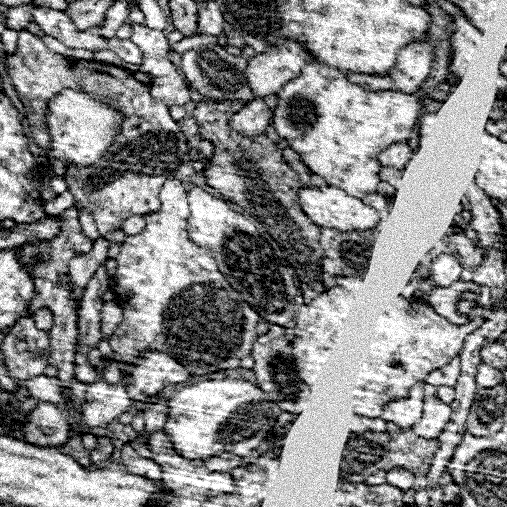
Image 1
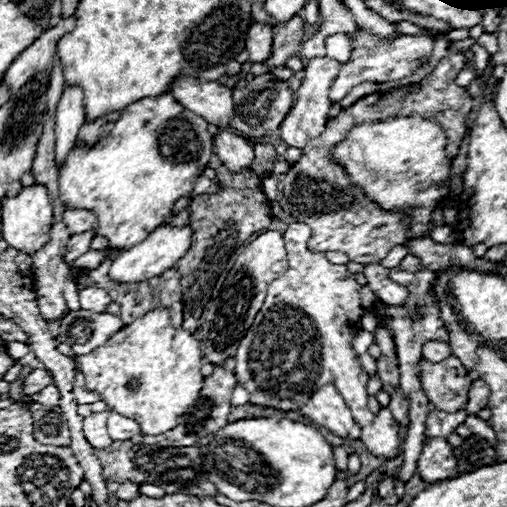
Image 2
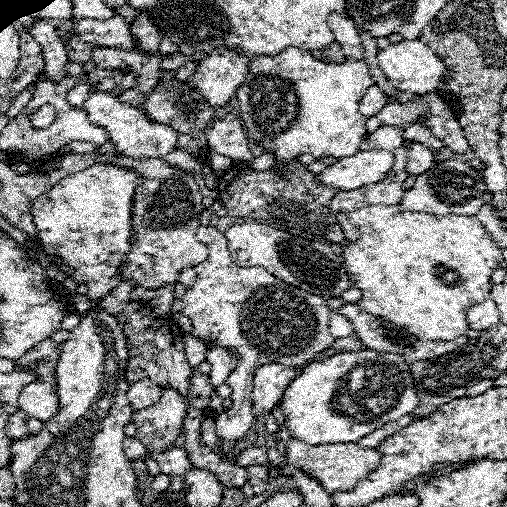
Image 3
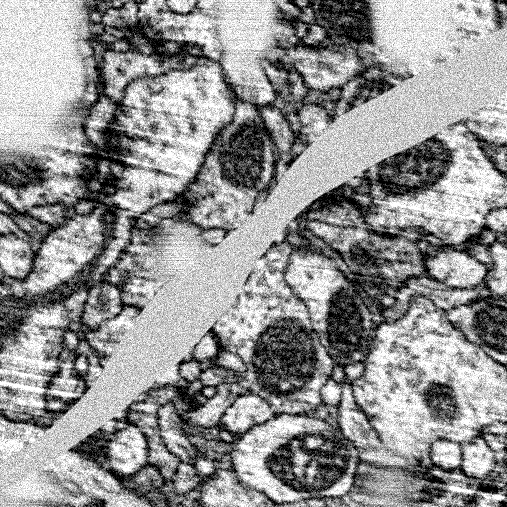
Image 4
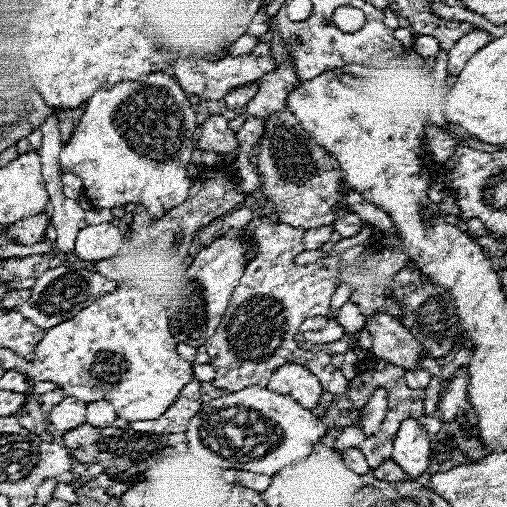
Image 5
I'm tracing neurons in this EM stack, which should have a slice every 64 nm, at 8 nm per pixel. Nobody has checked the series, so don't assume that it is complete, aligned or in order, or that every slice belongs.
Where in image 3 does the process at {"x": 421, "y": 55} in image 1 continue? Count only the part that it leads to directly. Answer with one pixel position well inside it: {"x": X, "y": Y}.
{"x": 342, "y": 26}

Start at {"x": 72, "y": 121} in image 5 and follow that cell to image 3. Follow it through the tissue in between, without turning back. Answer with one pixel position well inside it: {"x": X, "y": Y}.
{"x": 333, "y": 52}

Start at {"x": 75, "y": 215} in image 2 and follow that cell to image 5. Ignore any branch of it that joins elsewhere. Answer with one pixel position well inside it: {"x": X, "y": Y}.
{"x": 72, "y": 186}

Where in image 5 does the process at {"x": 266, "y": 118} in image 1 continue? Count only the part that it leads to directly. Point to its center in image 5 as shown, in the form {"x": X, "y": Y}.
{"x": 213, "y": 136}

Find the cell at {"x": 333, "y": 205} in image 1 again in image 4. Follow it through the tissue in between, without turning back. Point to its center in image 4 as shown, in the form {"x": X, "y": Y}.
{"x": 452, "y": 268}

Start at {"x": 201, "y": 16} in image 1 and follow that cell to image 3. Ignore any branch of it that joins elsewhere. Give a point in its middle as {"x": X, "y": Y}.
{"x": 147, "y": 35}

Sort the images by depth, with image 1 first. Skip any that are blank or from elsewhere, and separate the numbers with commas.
1, 2, 3, 4, 5

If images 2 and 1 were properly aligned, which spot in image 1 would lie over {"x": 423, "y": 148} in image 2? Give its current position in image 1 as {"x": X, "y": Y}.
{"x": 63, "y": 122}

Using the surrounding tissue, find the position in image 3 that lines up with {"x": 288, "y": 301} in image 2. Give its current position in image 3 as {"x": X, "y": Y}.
{"x": 249, "y": 289}

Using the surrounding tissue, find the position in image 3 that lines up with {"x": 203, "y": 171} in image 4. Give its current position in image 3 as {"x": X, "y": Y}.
{"x": 141, "y": 233}

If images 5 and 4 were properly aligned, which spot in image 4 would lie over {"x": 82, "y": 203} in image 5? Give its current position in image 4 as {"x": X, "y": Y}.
{"x": 485, "y": 239}

